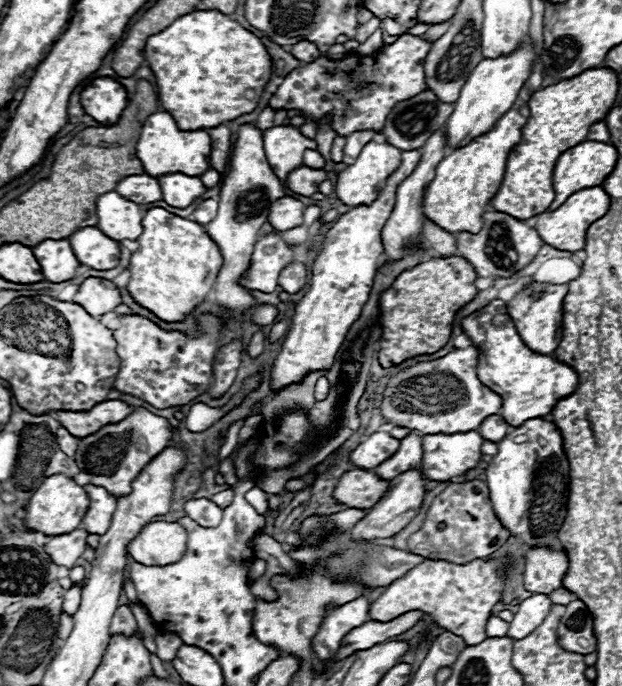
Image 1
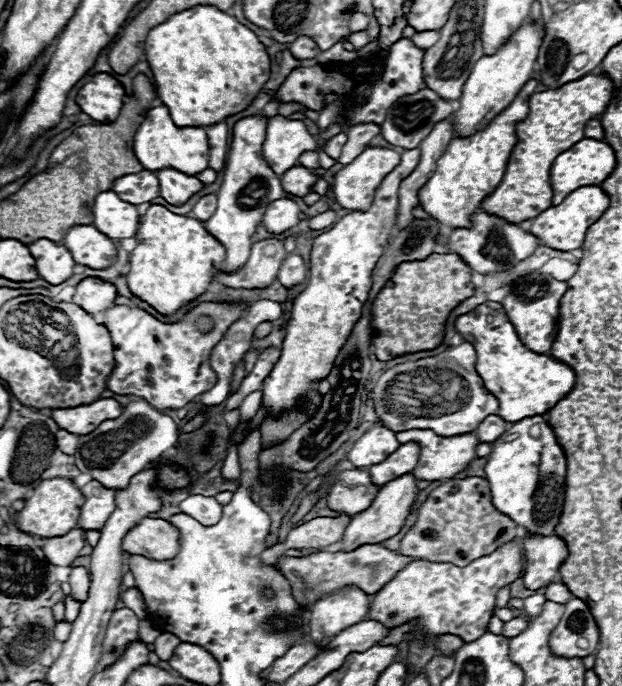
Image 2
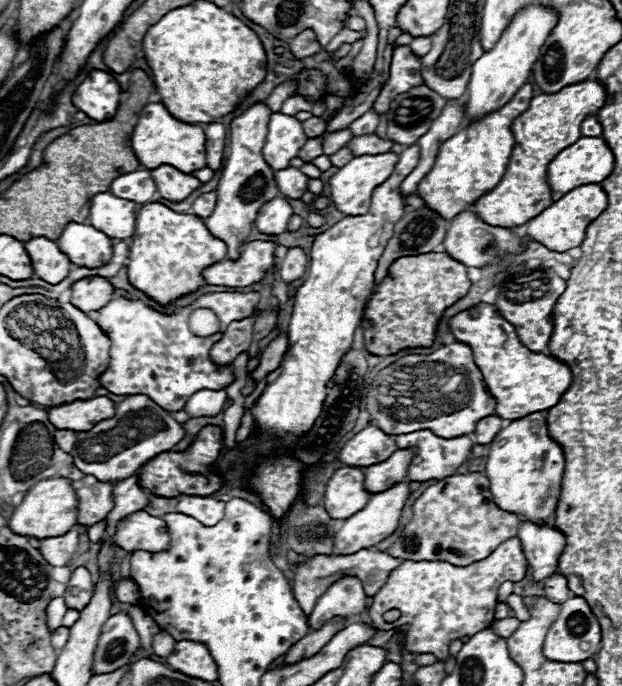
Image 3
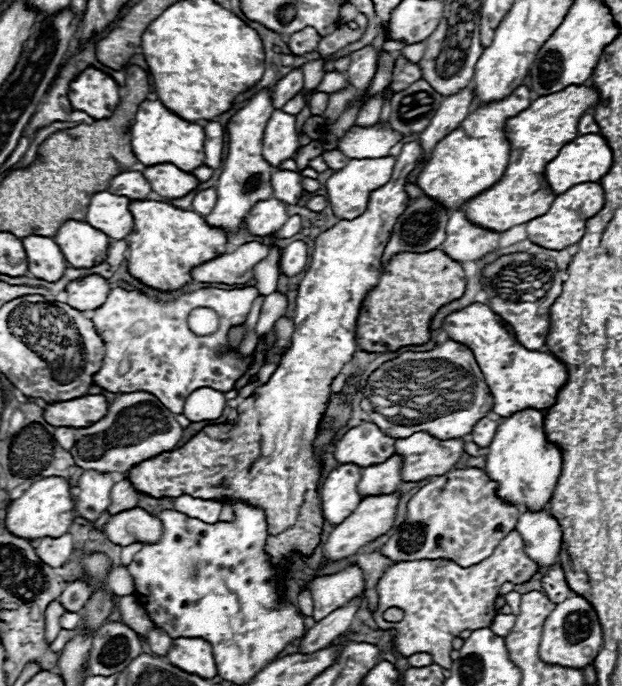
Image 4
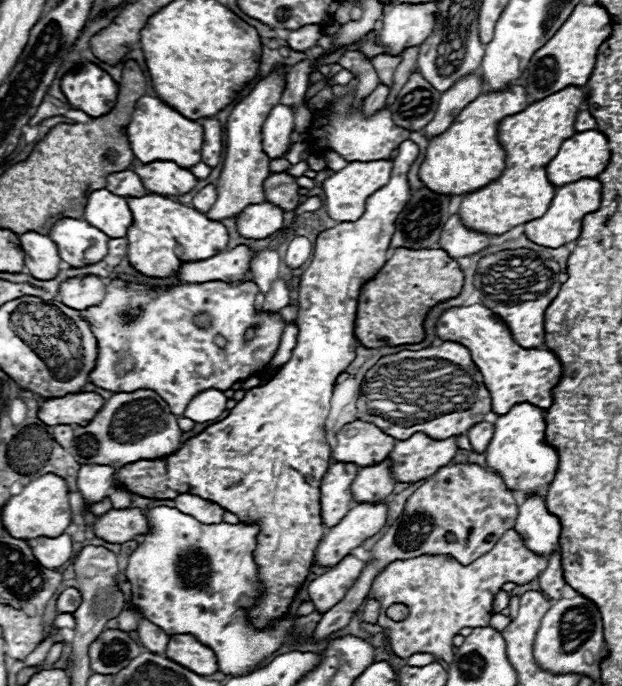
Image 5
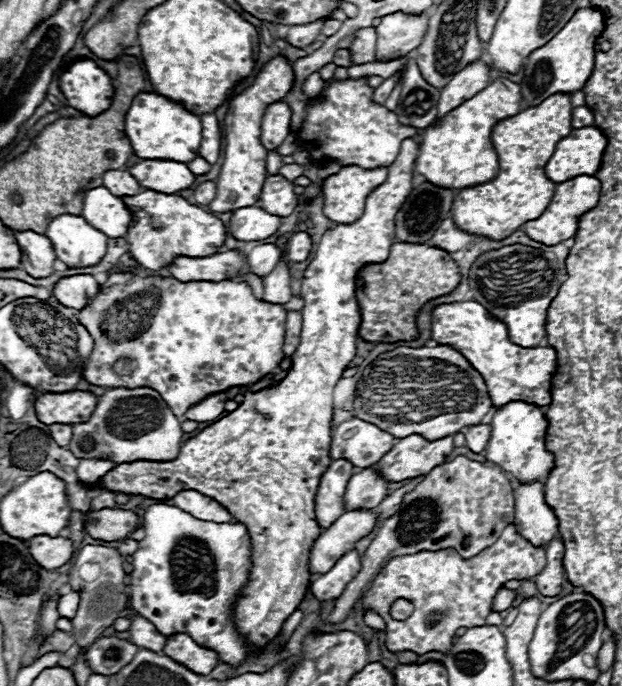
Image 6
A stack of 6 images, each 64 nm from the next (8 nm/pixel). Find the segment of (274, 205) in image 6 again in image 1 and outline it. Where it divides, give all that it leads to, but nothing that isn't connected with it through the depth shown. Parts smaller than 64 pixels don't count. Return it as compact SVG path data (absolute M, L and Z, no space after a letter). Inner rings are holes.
M300 166L296 170L290 172L286 186L290 190L294 190L296 194L302 196L312 196L318 190L318 184L324 182L328 178L328 174L324 170L316 170L316 168L308 168L308 166Z

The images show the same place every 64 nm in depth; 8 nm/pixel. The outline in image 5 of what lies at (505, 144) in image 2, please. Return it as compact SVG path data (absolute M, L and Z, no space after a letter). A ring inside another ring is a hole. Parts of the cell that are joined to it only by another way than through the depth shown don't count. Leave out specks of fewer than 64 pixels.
M510 86L506 92L496 94L480 94L460 112L456 122L444 134L430 140L426 160L420 166L422 184L436 194L454 198L466 196L494 182L504 172L506 164L506 152L498 142L498 126L506 116L518 114L526 106L528 96L524 86Z

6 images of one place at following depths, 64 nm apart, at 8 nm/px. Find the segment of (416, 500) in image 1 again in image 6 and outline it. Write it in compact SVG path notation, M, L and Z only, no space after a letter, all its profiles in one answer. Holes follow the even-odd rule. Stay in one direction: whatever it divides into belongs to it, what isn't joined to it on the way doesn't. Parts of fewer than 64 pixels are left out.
M350 510L344 512L330 528L326 528L310 550L310 572L324 574L330 570L354 544L370 534L378 522L374 510Z

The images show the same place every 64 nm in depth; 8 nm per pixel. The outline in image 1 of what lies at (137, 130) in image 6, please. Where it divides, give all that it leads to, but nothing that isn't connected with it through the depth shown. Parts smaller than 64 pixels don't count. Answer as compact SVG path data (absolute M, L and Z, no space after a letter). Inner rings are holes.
M158 110L144 122L140 138L136 142L136 156L140 158L146 174L152 178L160 178L164 174L176 174L176 172L202 176L210 168L210 162L208 162L210 152L212 152L212 146L206 130L192 130L192 132L180 130L174 118L164 110Z

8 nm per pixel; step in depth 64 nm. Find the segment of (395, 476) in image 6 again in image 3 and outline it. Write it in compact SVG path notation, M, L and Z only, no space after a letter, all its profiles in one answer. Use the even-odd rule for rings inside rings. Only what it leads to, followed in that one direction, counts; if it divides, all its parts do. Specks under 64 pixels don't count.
M416 430L410 434L398 434L396 444L398 444L398 448L412 446L412 450L414 450L414 458L412 458L410 470L406 474L406 478L412 482L440 480L440 478L448 478L448 476L456 474L456 470L470 458L472 446L474 446L474 442L468 436L458 436L458 438L446 440L446 438L436 436L432 430Z

